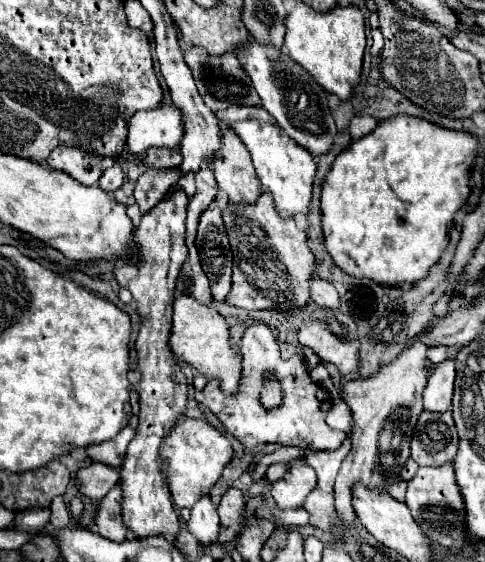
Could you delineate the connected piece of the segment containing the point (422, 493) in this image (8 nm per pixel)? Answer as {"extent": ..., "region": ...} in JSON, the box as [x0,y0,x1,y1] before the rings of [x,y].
{"extent":[406,464,466,546],"region":[[[452,464],[418,468],[416,476],[408,482],[406,504],[412,510],[414,520],[420,524],[424,534],[430,536],[432,542],[440,546],[460,546],[466,542],[464,536],[464,496],[460,496],[460,488],[456,488],[456,474]]]}

